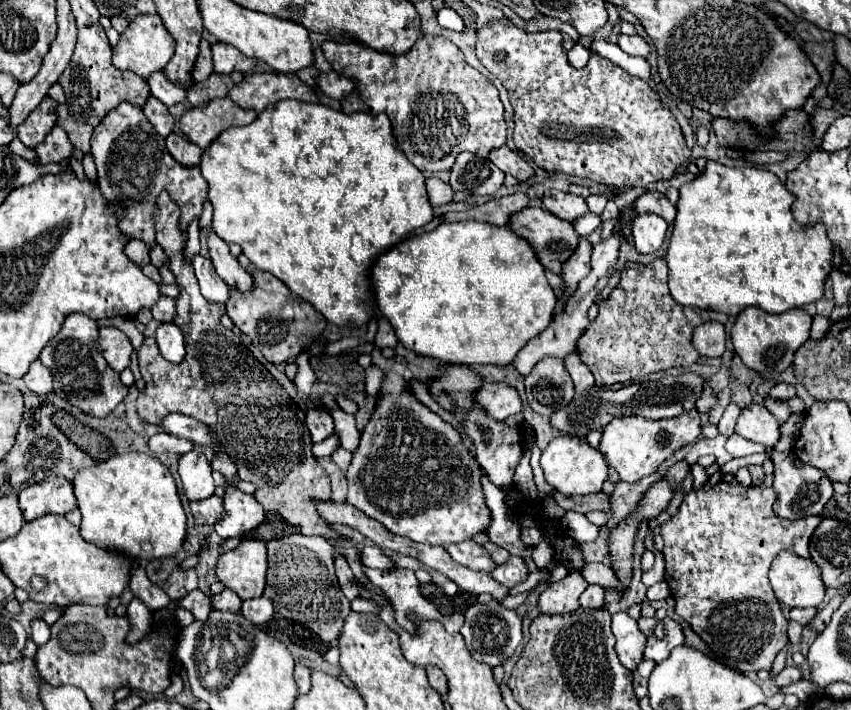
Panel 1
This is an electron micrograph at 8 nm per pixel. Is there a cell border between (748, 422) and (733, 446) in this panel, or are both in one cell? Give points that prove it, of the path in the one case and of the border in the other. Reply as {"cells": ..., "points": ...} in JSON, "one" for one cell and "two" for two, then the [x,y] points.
{"cells":"two","points":[[735,433],[744,437],[747,441],[760,443],[767,452]]}

